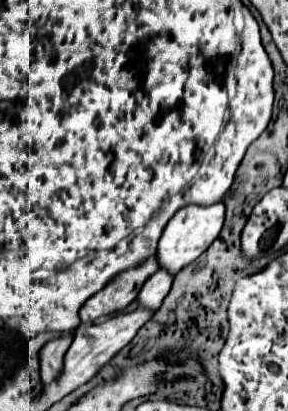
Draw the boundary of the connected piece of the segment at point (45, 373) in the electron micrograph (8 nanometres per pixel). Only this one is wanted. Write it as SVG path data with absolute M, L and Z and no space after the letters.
M61 337L55 341L49 341L41 351L39 351L39 359L41 359L41 383L43 387L53 383L59 373L63 371L63 355L71 345L71 337Z

